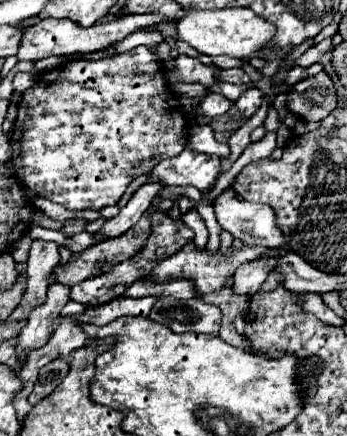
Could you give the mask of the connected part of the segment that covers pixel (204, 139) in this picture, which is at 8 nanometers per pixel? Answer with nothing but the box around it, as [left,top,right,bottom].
[190,125,230,157]

